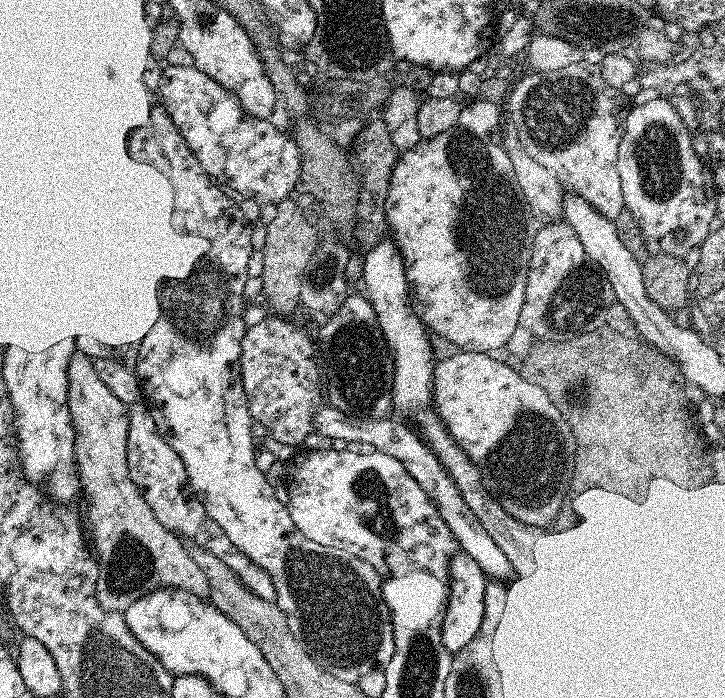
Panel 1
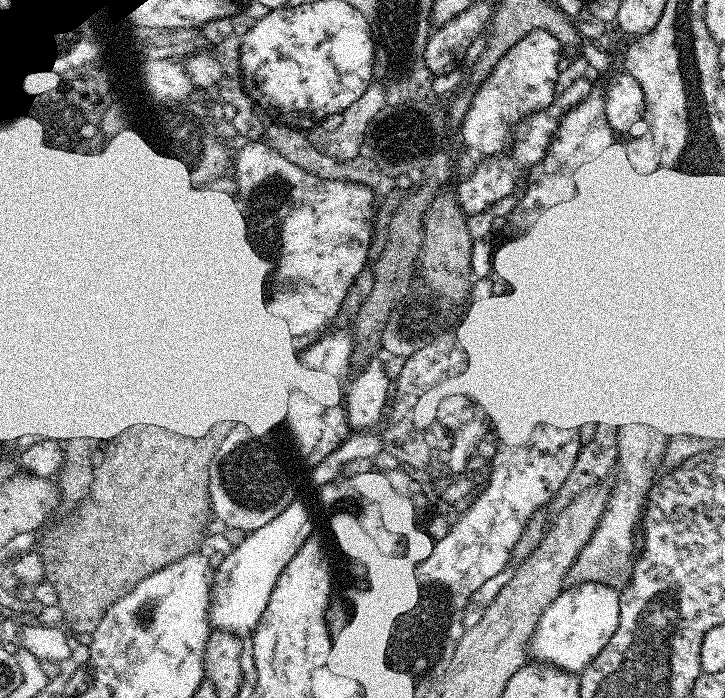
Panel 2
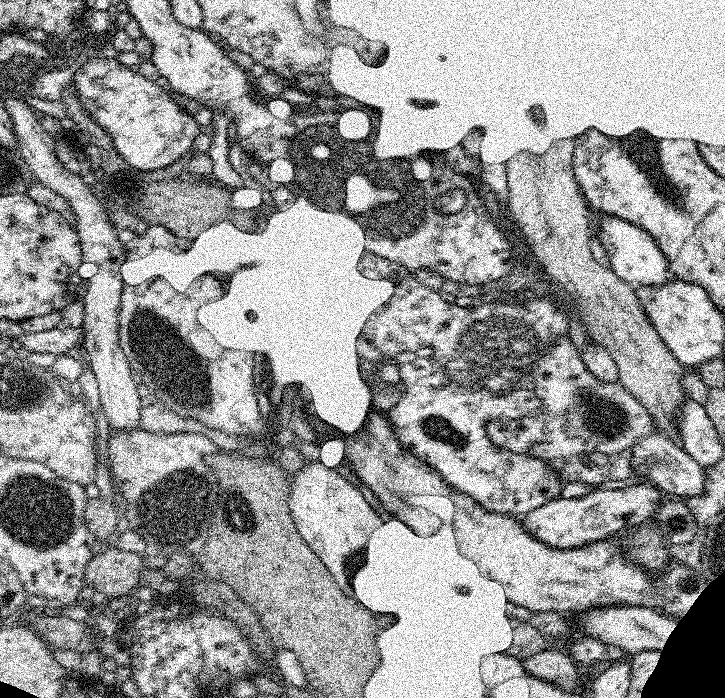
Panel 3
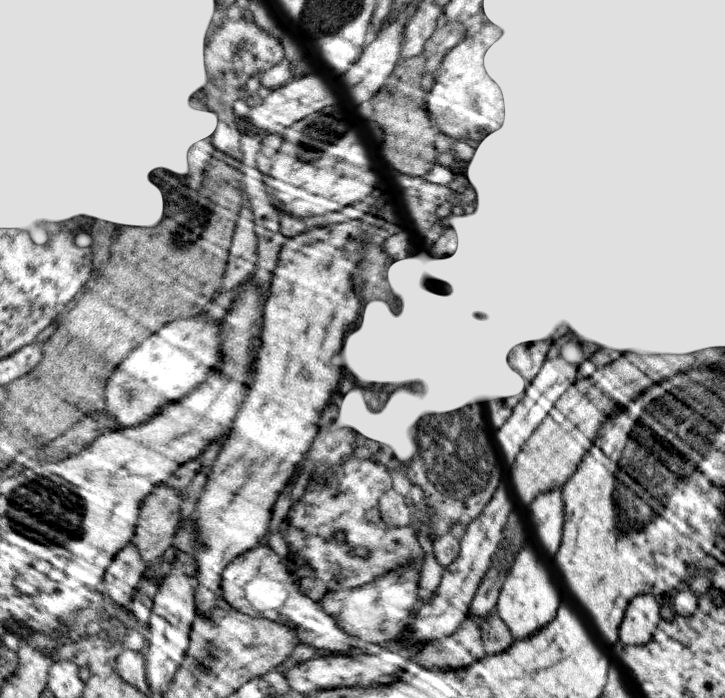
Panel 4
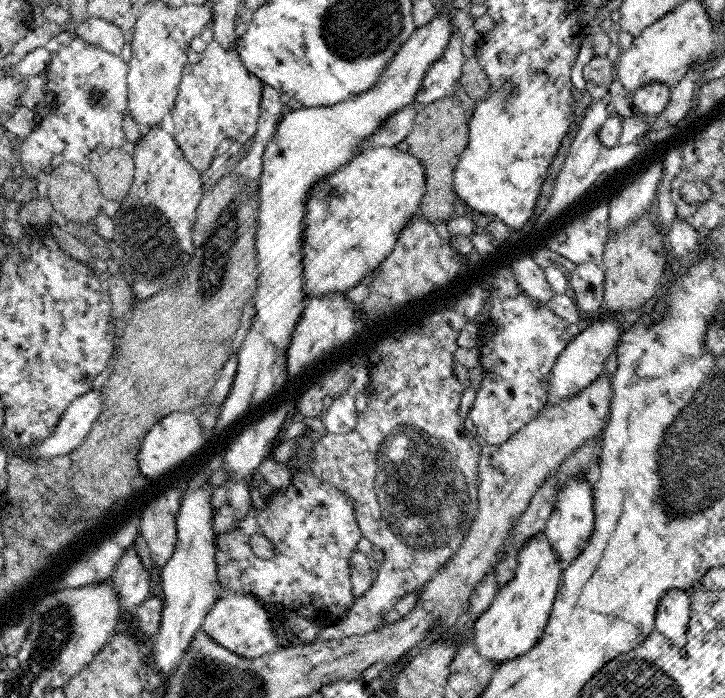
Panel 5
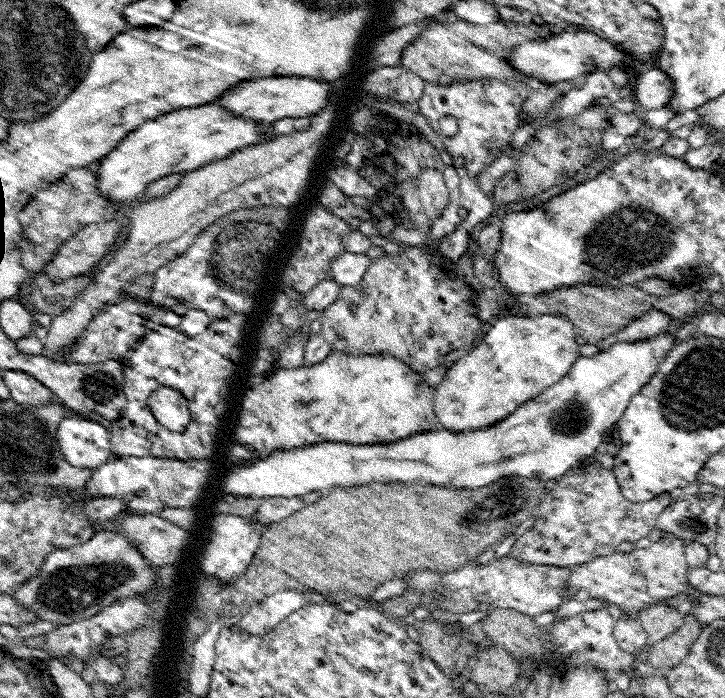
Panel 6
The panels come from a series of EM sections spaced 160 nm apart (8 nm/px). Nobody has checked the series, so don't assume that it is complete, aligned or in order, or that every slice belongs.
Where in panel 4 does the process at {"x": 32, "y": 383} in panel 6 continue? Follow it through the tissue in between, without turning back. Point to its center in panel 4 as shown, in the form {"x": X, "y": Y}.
{"x": 377, "y": 668}

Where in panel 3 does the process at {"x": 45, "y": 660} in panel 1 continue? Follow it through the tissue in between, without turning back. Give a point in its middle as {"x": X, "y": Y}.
{"x": 719, "y": 151}

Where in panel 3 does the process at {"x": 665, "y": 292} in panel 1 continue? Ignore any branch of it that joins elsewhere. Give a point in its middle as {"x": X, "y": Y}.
{"x": 114, "y": 572}

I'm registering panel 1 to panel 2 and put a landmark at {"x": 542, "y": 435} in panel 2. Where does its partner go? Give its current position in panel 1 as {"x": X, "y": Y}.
{"x": 193, "y": 418}

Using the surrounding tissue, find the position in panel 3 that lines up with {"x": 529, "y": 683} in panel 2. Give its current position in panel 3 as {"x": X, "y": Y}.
{"x": 685, "y": 339}

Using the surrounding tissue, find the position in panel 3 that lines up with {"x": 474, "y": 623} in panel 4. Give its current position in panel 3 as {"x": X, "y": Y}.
{"x": 691, "y": 382}

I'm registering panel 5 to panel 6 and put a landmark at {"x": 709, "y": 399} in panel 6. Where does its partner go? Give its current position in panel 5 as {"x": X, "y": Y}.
{"x": 361, "y": 14}

